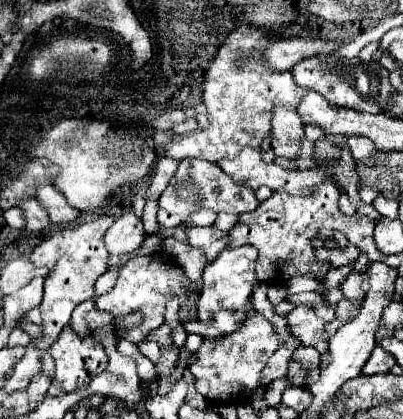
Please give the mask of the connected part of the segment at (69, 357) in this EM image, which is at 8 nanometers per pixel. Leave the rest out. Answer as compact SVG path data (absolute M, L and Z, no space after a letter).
M64 327L58 341L50 347L50 355L56 363L56 377L48 389L50 395L60 395L60 393L72 393L72 391L78 391L82 387L88 387L90 381L94 377L98 377L106 365L108 365L108 357L106 357L106 351L102 347L102 343L98 343L94 339L94 335L88 335L88 337L80 337L76 331L72 331L70 327Z

